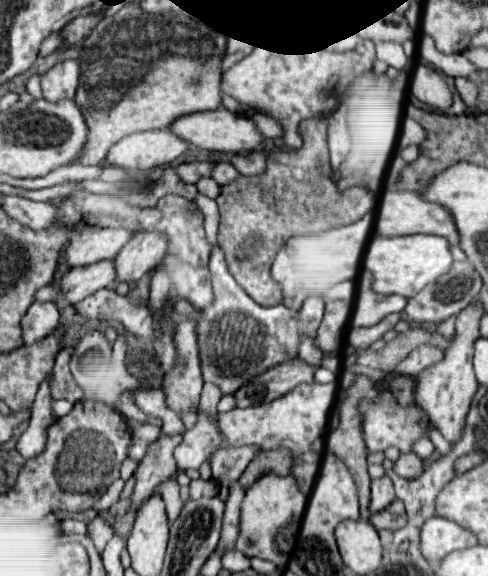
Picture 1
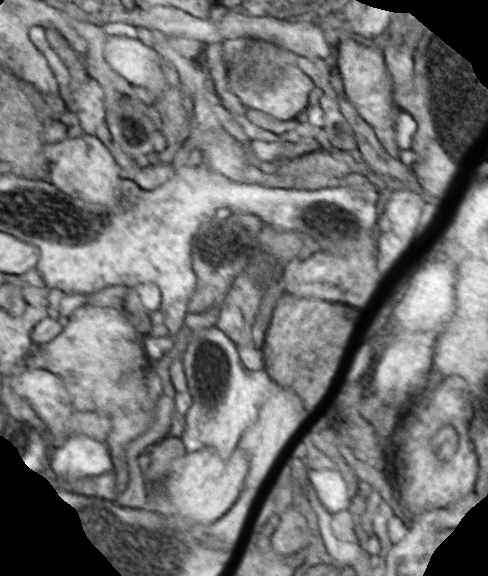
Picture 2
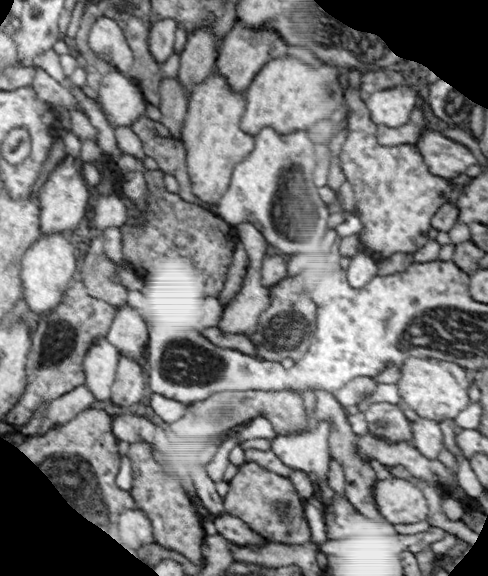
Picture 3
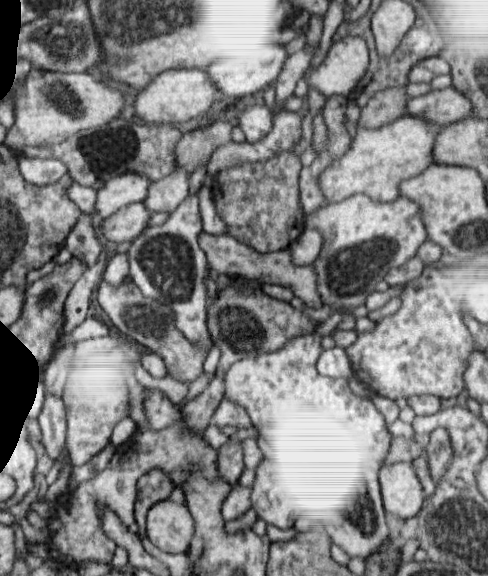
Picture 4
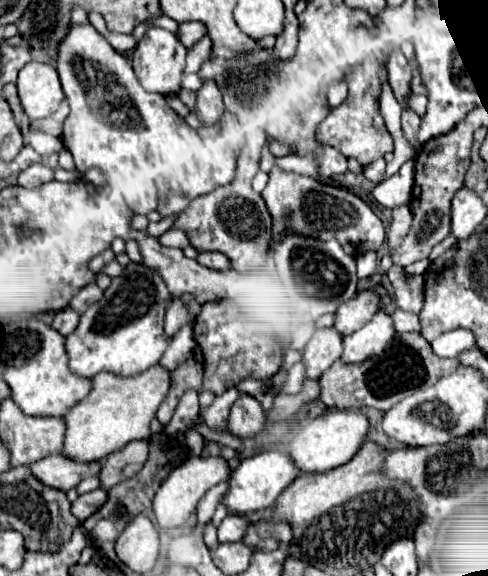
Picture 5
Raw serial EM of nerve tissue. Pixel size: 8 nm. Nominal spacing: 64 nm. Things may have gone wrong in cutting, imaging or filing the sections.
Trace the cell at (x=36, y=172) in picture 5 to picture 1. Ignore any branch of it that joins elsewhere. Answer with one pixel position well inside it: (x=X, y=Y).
(x=409, y=466)

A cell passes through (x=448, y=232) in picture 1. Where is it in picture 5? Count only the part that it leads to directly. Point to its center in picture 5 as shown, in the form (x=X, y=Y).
(x=27, y=439)

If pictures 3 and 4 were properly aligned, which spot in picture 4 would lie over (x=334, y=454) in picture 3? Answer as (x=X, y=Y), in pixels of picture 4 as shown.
(x=169, y=439)

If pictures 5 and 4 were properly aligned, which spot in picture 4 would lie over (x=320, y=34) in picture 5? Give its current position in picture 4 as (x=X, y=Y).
(x=117, y=501)

